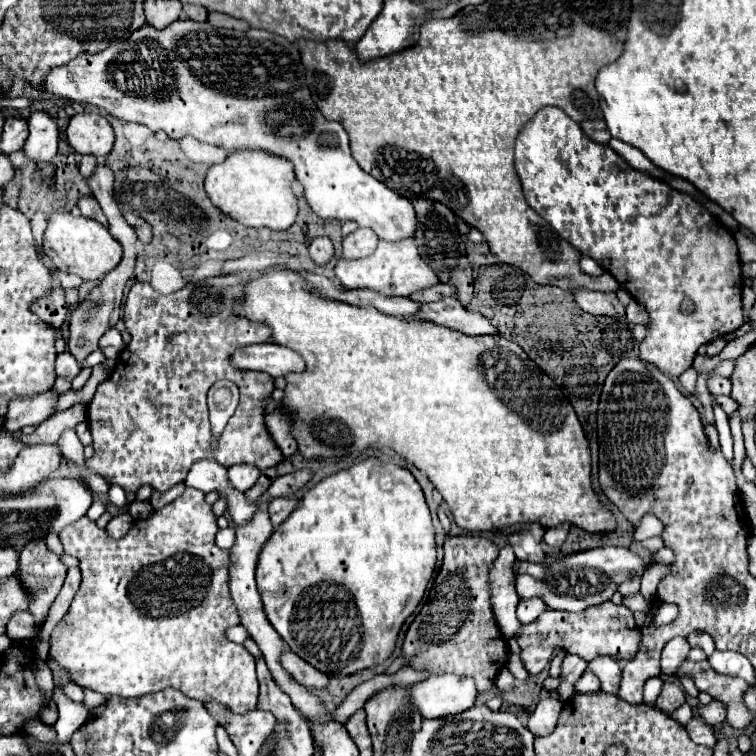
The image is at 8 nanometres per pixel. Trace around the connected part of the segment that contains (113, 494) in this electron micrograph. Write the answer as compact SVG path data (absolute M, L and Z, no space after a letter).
M110 486L110 502L114 504L114 506L118 506L118 508L124 508L124 506L128 506L128 502L126 502L126 492L120 488L120 486Z

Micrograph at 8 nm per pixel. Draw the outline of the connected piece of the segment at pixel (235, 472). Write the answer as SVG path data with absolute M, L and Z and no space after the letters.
M238 464L238 466L228 468L228 476L230 476L230 482L232 482L238 490L246 492L246 490L250 490L250 488L256 484L256 480L258 480L258 476L260 476L260 470L258 470L256 466Z

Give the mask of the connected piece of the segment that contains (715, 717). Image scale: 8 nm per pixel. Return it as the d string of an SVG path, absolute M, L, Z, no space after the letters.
M712 700L706 706L698 706L698 714L714 728L714 732L718 734L722 730L722 724L726 720L726 706L718 700Z

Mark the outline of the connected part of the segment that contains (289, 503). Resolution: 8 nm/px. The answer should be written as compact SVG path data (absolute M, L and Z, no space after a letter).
M274 498L268 508L268 514L270 514L274 528L280 526L292 514L292 508L296 508L296 506L298 506L296 498Z

